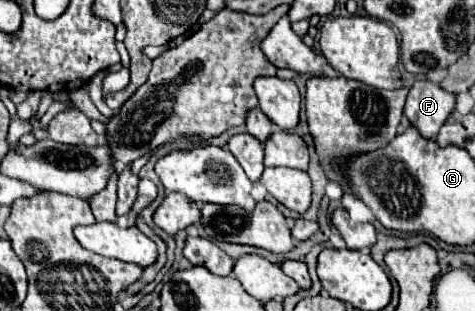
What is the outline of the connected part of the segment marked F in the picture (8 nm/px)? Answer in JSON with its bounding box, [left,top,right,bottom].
[404,79,456,139]

